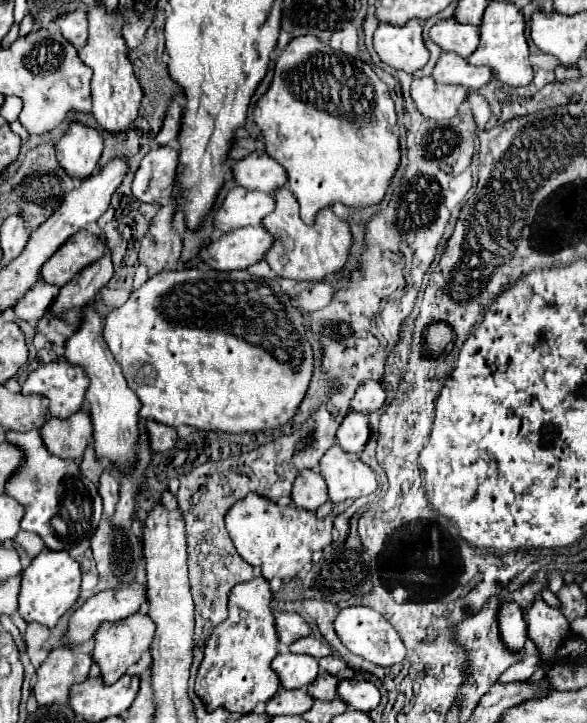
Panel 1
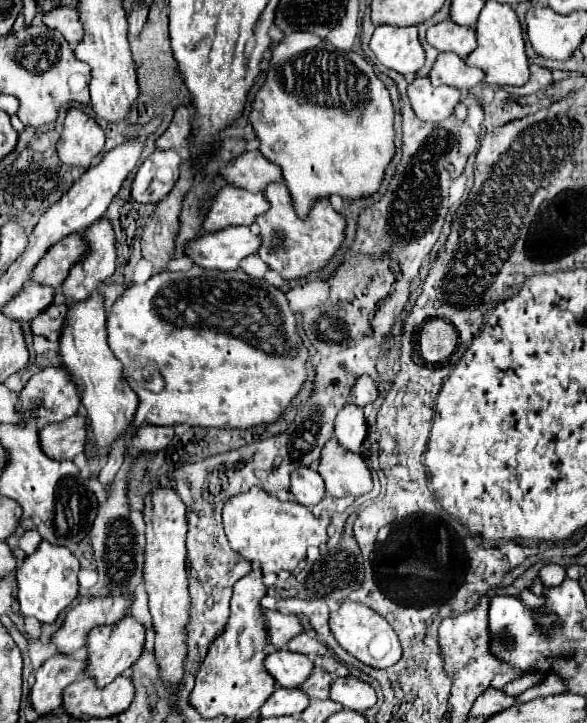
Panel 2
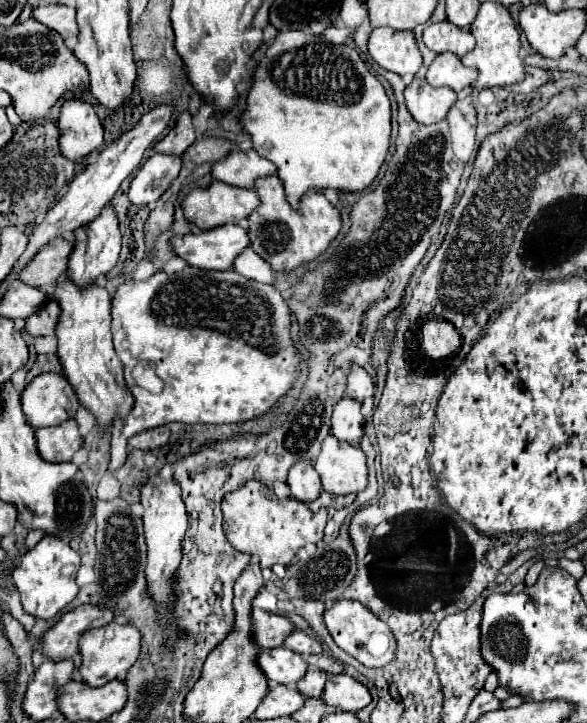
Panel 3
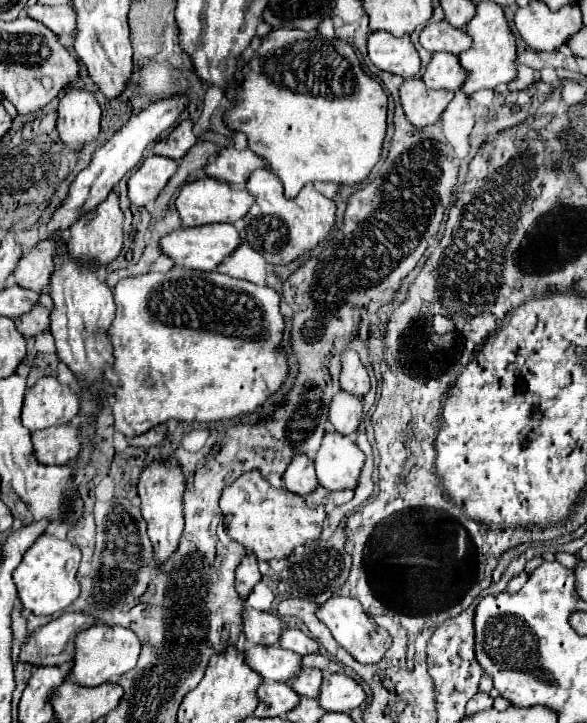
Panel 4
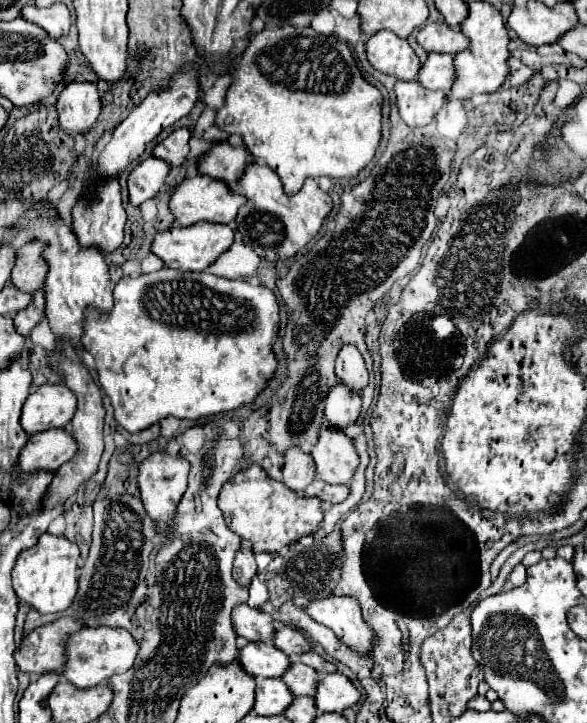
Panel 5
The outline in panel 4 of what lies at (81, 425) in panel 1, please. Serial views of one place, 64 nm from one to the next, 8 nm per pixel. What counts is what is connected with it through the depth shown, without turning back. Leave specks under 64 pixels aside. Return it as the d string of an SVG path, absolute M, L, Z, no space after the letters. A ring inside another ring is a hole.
M72 424L32 432L32 444L36 460L44 466L64 466L80 452L80 436Z

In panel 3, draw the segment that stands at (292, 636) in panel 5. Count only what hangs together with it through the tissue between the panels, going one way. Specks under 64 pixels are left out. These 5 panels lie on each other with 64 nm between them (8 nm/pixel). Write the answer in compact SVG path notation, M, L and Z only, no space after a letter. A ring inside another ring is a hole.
M302 630L290 632L290 634L286 636L286 640L284 640L282 646L284 646L284 648L290 648L290 650L294 650L294 652L298 652L298 654L302 654L304 658L322 652L322 644L320 644L316 638L304 634Z

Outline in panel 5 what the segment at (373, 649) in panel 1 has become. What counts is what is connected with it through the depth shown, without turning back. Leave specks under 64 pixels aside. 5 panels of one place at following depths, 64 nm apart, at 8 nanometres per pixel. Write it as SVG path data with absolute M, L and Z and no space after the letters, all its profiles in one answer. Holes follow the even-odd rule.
M350 596L318 598L306 602L302 610L316 622L334 630L334 634L360 656L368 656L368 652L372 650L372 632L362 620L356 598Z

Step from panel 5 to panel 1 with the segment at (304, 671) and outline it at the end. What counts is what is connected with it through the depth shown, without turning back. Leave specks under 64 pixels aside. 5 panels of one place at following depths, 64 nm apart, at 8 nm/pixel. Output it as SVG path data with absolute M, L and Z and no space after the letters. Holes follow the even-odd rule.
M324 670L318 672L318 676L306 686L306 692L314 698L314 700L322 700L322 702L330 702L336 698L336 678Z

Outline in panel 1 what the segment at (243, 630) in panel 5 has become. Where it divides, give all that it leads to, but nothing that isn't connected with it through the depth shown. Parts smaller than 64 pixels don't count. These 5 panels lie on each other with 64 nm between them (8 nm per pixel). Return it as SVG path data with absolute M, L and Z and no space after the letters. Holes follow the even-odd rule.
M274 612L274 622L276 622L278 642L282 646L290 646L292 642L296 642L296 638L304 638L310 634L310 626L300 614Z

